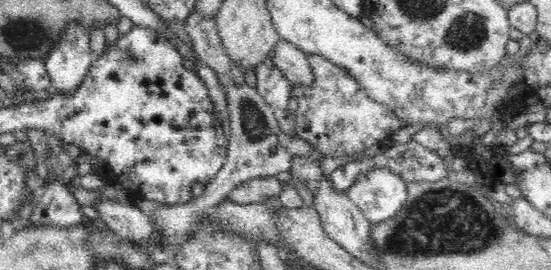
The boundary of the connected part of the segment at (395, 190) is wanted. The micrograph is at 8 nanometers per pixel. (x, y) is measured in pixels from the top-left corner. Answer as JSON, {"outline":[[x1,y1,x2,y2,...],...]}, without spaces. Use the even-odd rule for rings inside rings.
{"outline":[[373,168,351,185,348,197,369,222,380,223,401,210,408,184,388,168]]}

